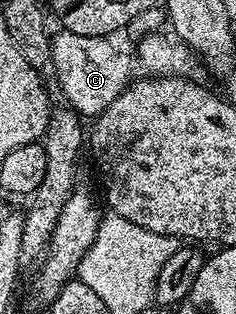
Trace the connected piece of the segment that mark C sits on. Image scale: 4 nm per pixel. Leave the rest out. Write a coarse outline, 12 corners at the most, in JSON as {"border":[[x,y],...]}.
{"border":[[56,31],[55,77],[83,118],[131,83],[106,36]]}

